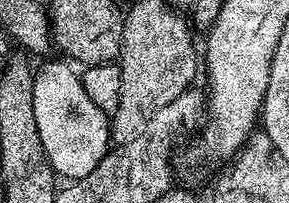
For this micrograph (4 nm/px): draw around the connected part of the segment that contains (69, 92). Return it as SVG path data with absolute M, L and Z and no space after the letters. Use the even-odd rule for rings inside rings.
M68 61L61 62L45 62L40 67L36 67L33 76L33 103L35 104L35 125L39 128L39 140L43 140L43 152L47 152L47 160L51 164L54 175L61 180L76 180L87 176L91 172L95 172L95 168L99 164L99 160L103 160L111 149L111 118L110 115L104 114L99 108L95 108L94 102L87 97L87 92L83 92L83 84L81 83L80 73Z

